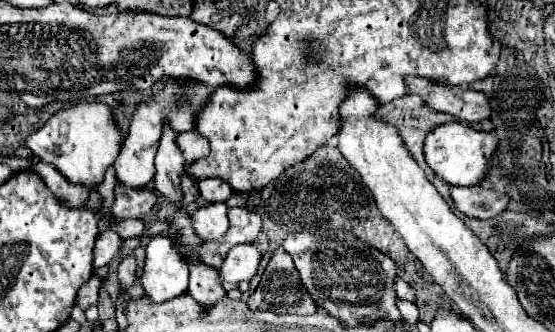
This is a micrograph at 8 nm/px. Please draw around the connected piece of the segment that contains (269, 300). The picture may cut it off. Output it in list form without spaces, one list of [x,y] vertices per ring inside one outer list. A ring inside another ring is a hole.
[[[277,246],[277,250],[273,252],[273,256],[271,256],[271,260],[263,272],[261,282],[259,282],[257,290],[249,296],[247,304],[251,310],[269,310],[275,314],[301,314],[303,316],[303,314],[315,314],[317,312],[315,302],[305,292],[305,288],[299,280],[299,274],[291,262],[291,256],[281,246]]]

